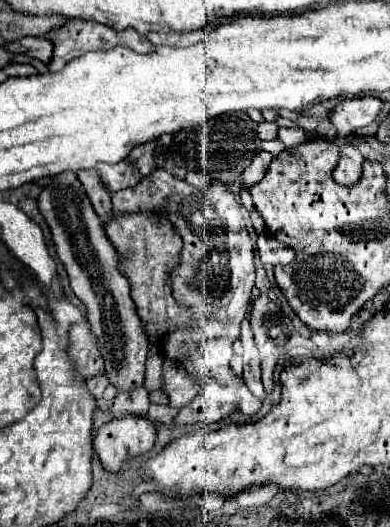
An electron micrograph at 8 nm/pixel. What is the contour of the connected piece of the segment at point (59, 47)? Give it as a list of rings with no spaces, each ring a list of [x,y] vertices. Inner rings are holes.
[[[70,19],[66,23],[62,23],[62,27],[56,27],[54,31],[50,31],[48,39],[52,41],[54,45],[54,53],[52,53],[52,59],[48,63],[48,71],[60,71],[64,65],[68,65],[72,59],[76,57],[82,57],[84,53],[88,51],[106,51],[106,49],[112,49],[116,45],[124,45],[124,47],[130,47],[134,49],[136,53],[150,53],[154,51],[156,47],[140,33],[136,33],[134,29],[126,29],[122,33],[106,27],[106,25],[100,25],[100,23],[94,23],[94,21],[82,21],[82,19]]]

